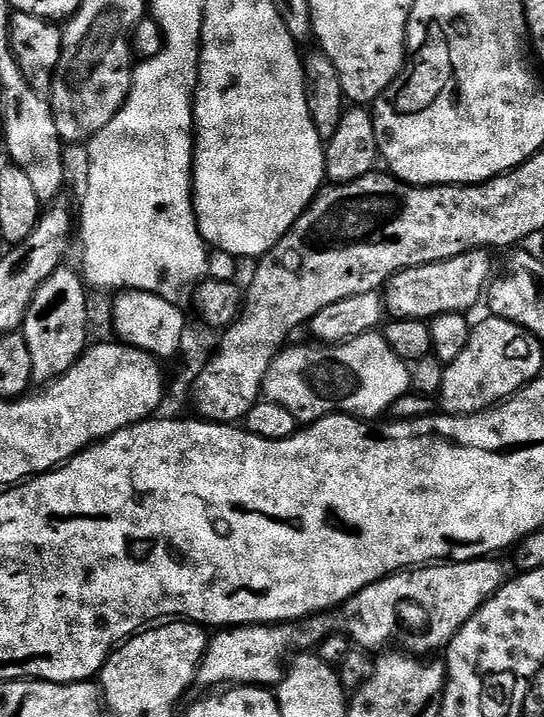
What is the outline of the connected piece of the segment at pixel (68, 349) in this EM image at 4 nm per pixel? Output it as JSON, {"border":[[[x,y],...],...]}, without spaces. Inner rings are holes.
{"border":[[[61,266],[54,270],[54,274],[50,274],[50,278],[42,282],[42,286],[38,286],[30,302],[30,310],[26,310],[22,331],[34,365],[32,383],[36,386],[49,384],[66,374],[90,344],[87,296],[89,293],[86,291],[81,273],[68,267]]]}

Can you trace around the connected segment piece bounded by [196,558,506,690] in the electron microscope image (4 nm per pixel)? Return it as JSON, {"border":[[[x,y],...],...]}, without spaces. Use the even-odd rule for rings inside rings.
{"border":[[[499,559],[433,562],[427,566],[417,566],[411,570],[394,572],[386,579],[366,586],[339,608],[327,614],[309,616],[307,620],[298,620],[291,624],[241,624],[217,631],[209,639],[200,668],[196,671],[196,684],[204,687],[204,690],[216,690],[221,686],[237,684],[279,685],[286,671],[285,665],[280,665],[284,659],[287,661],[293,654],[315,649],[330,634],[339,632],[350,637],[353,645],[360,650],[373,650],[372,648],[384,650],[391,645],[388,644],[391,640],[397,640],[400,643],[397,645],[409,653],[436,654],[439,648],[440,651],[447,649],[460,627],[505,584],[504,568],[496,560]]]}

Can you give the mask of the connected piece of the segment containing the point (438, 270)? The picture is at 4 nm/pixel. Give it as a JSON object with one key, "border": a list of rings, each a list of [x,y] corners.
{"border":[[[488,250],[467,252],[442,262],[423,264],[402,270],[388,279],[382,289],[387,315],[394,320],[432,321],[438,314],[471,313],[476,303],[483,301],[486,289],[494,279],[493,253]]]}

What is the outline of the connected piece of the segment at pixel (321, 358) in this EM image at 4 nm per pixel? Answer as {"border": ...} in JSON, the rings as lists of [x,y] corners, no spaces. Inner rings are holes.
{"border":[[[375,331],[355,336],[335,346],[312,344],[305,348],[288,346],[280,351],[268,363],[262,387],[263,399],[278,402],[278,406],[286,406],[286,410],[290,410],[290,414],[294,414],[301,425],[315,424],[324,416],[337,414],[380,418],[398,398],[410,392],[411,367],[405,360],[398,358],[398,354],[394,354],[394,350],[390,350],[384,341],[383,335]]]}

